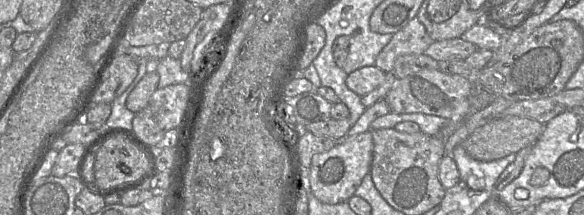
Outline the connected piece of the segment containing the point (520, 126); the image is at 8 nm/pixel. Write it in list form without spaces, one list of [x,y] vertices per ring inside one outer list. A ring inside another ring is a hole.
[[[501,116],[477,128],[461,145],[471,158],[489,162],[531,147],[543,130],[536,120]]]

